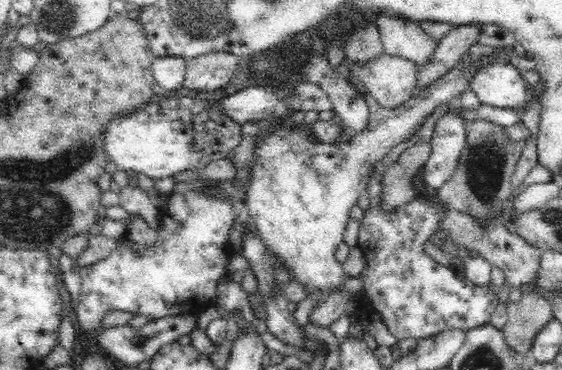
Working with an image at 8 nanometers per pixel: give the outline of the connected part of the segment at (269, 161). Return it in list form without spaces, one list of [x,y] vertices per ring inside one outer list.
[[[508,45],[495,47],[492,53],[475,60],[471,59],[468,65],[460,58],[451,70],[435,79],[435,82],[429,83],[423,90],[412,94],[408,101],[396,108],[382,108],[378,100],[370,92],[365,91],[364,96],[371,116],[368,129],[356,133],[349,144],[339,142],[338,145],[334,145],[315,141],[309,135],[312,124],[304,129],[295,129],[293,132],[288,132],[288,129],[290,126],[294,129],[296,124],[287,125],[285,128],[282,126],[281,130],[276,130],[259,144],[252,158],[255,166],[252,169],[247,168],[251,176],[251,184],[246,191],[250,221],[255,225],[257,234],[271,255],[279,261],[289,277],[303,287],[306,298],[316,290],[321,291],[323,296],[327,295],[330,290],[336,289],[345,281],[343,263],[336,258],[336,250],[340,243],[344,243],[344,231],[350,221],[350,209],[357,204],[356,199],[366,193],[371,169],[376,167],[376,163],[380,165],[380,160],[392,147],[416,133],[436,109],[456,104],[464,92],[470,90],[470,81],[476,75],[476,71],[482,69],[484,65],[498,63],[498,55],[517,59],[514,48]]]

